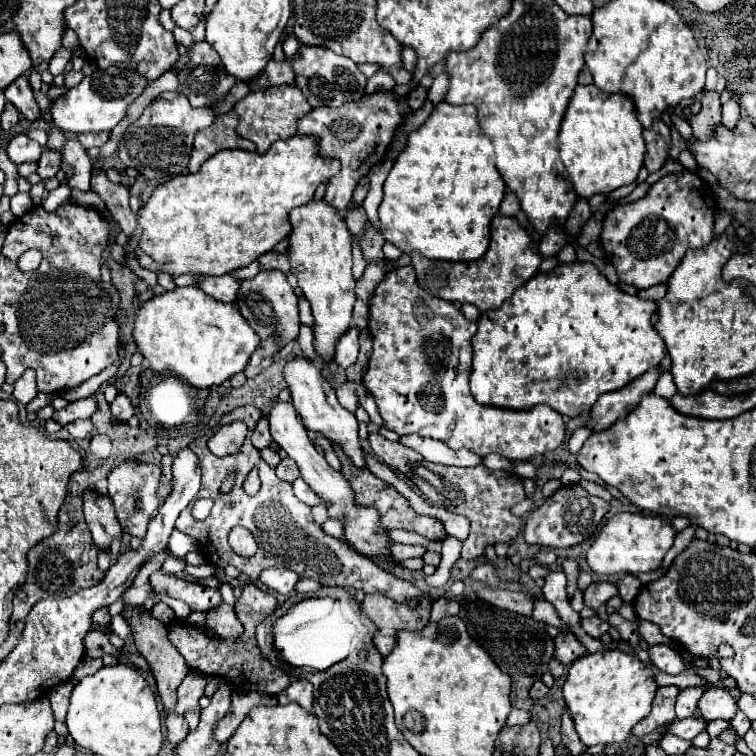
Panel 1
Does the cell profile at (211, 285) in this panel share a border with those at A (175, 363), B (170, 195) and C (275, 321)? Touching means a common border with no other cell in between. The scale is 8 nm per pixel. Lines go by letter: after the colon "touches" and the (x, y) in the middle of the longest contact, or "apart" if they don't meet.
A: touches (212, 296)
B: touches (214, 275)
C: touches (236, 292)

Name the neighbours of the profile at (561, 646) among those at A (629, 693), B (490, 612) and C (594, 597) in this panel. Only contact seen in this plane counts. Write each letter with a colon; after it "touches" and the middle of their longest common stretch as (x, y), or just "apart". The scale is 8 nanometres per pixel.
A: touches (575, 659)
B: touches (553, 648)
C: apart

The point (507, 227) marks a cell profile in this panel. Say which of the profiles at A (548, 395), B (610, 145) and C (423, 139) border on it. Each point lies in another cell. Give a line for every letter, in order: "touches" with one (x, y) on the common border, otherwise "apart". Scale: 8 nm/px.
A: touches (511, 295)
B: apart
C: touches (468, 260)

